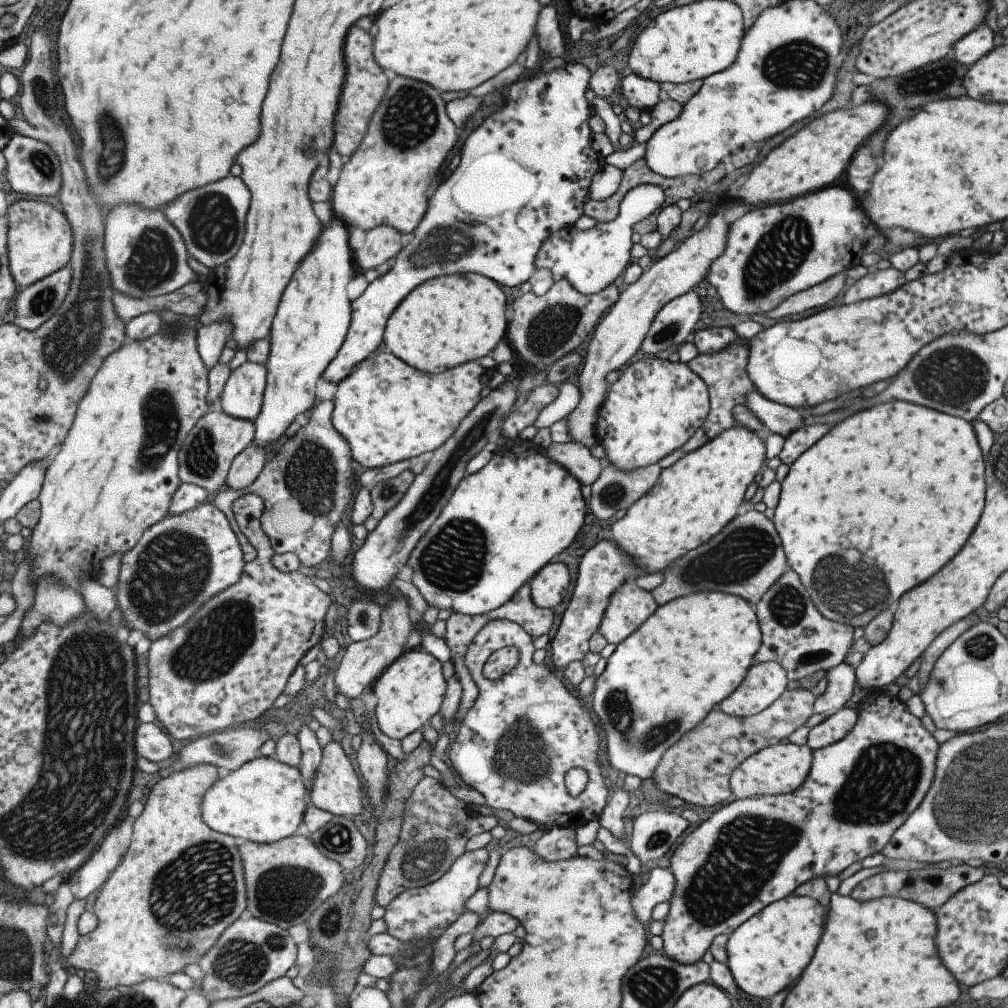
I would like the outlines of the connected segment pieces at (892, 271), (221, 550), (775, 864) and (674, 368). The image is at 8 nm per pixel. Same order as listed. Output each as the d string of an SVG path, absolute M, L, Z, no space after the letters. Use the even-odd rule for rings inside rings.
M896 268L876 269L857 279L843 294L843 305L886 295L904 283L903 273Z
M211 502L180 515L169 515L148 528L137 546L122 556L117 602L122 614L125 614L123 621L129 628L145 632L151 642L169 636L173 630L185 626L207 600L237 584L242 579L246 563L229 518Z
M870 690L866 699L859 704L856 713L858 717L853 728L841 740L812 751L809 772L803 779L801 786L798 786L793 792L782 795L755 795L735 799L715 810L695 830L685 834L681 844L671 854L670 865L668 866L674 876L675 886L673 894L668 900L668 913L663 920L662 931L659 934L662 940L661 950L663 955L680 965L690 965L697 962L702 954L708 950L715 935L731 934L744 920L765 908L767 904L790 895L797 886L803 884L806 880L815 877L837 876L841 870L847 868L852 862L859 862L865 856L871 856L876 852L881 853L881 849L890 841L893 832L907 820L914 808L919 806L925 792L927 792L927 788L929 788L929 784L931 784L931 780L933 780L938 749L938 744L933 735L923 728L918 718L907 711L905 703L899 701L897 696L890 698L880 690Z
M656 356L654 358L640 359L636 362L631 362L629 366L625 366L619 372L617 379L610 384L610 391L606 393L606 398L600 408L597 433L600 445L604 448L607 456L607 459L604 459L603 462L609 462L610 465L613 465L620 471L630 471L631 469L643 468L657 463L663 456L683 446L691 436L694 436L694 432L703 424L709 410L708 392L705 383L687 366L687 363L681 363L676 358L659 359Z

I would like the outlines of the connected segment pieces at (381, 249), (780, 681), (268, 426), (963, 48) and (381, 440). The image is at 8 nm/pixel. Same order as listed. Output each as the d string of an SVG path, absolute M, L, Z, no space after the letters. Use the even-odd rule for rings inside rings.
M379 225L366 233L364 245L356 251L356 262L361 271L377 268L395 259L404 249L403 234L389 225Z
M775 661L753 663L740 685L719 703L720 710L729 716L754 715L778 700L787 680L785 669Z
M333 215L329 224L324 225L323 240L319 240L311 256L299 264L299 276L291 280L291 288L288 286L282 296L269 338L272 349L266 364L268 385L264 403L261 414L254 421L254 443L260 447L277 442L299 414L313 410L319 379L323 378L327 367L334 362L346 342L352 323L352 301L349 300L347 286L357 276L347 227Z
M981 23L971 33L959 38L951 48L956 62L969 66L987 54L993 48L993 35L991 29Z
M391 351L371 355L338 384L334 398L335 428L347 437L352 455L365 468L378 469L405 459L419 458L423 454L437 451L458 431L463 420L483 400L481 392L485 384L489 383L490 373L479 361L466 362L439 374L429 374L401 360Z

